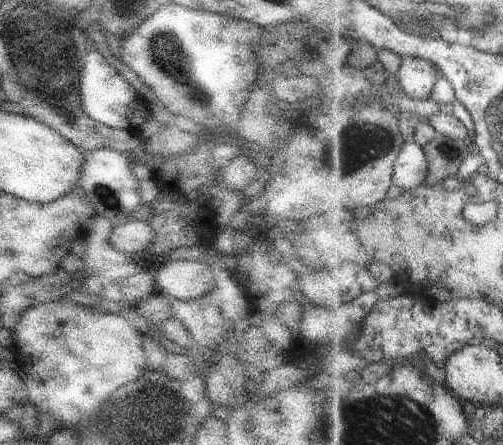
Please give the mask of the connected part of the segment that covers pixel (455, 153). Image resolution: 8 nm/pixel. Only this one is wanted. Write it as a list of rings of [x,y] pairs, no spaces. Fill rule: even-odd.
[[[440,133],[425,147],[429,158],[429,176],[426,184],[449,185],[450,179],[457,176],[466,158],[472,154],[471,148],[472,146],[468,146],[464,140],[452,139]]]

